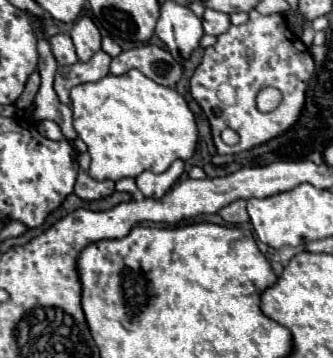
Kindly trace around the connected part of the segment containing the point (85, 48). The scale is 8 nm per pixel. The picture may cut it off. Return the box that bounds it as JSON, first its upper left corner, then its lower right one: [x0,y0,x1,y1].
[71,16,101,62]

